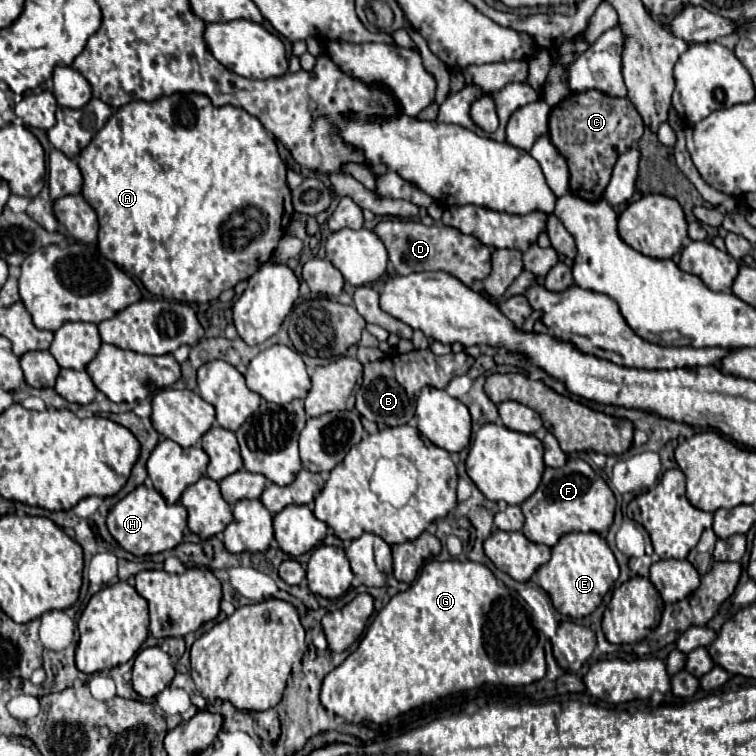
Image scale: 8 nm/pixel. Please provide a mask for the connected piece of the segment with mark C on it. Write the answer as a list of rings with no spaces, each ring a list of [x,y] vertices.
[[[600,90],[572,92],[550,112],[550,140],[570,168],[570,194],[598,202],[610,182],[616,158],[644,132],[642,118],[630,98],[612,98]]]

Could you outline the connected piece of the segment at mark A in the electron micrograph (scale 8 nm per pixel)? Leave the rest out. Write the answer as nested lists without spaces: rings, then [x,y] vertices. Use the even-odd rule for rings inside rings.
[[[178,92],[172,96],[160,96],[152,102],[134,100],[118,108],[116,114],[110,116],[106,126],[92,138],[92,142],[80,152],[78,166],[84,176],[82,196],[88,200],[88,204],[96,210],[100,232],[98,232],[98,248],[112,260],[116,266],[120,266],[130,276],[138,278],[148,292],[154,296],[176,300],[184,304],[202,304],[216,300],[220,292],[234,288],[238,282],[248,280],[274,252],[280,238],[286,234],[290,226],[290,218],[294,214],[292,202],[290,202],[290,188],[286,184],[286,166],[278,154],[276,140],[266,132],[266,128],[260,124],[256,116],[250,116],[246,110],[236,106],[220,106],[216,108],[206,94],[196,92]]]

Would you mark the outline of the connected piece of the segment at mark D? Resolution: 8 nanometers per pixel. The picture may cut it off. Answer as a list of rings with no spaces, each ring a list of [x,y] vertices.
[[[386,220],[380,222],[374,228],[374,232],[384,242],[388,250],[388,258],[400,276],[408,276],[412,272],[442,270],[470,286],[474,280],[484,280],[492,270],[492,248],[484,246],[474,236],[462,234],[452,226],[444,226],[444,224],[424,226],[418,220],[408,220],[408,222]]]

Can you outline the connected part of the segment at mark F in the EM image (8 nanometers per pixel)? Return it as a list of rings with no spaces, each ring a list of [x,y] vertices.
[[[580,458],[568,460],[564,468],[546,468],[538,490],[520,504],[526,524],[524,536],[536,544],[554,546],[564,534],[570,532],[606,532],[614,522],[616,498],[610,486],[598,476],[590,464]]]

